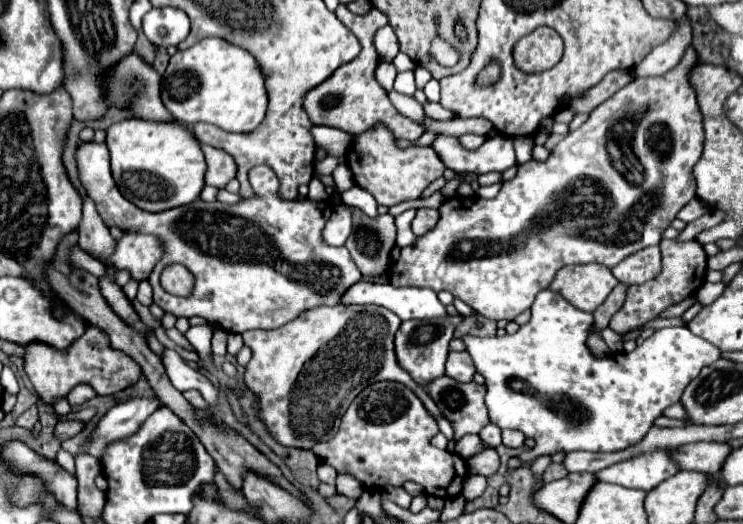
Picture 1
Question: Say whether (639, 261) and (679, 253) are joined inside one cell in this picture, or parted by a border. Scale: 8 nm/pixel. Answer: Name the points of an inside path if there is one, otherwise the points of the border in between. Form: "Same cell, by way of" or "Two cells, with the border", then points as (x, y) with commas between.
Two cells, with the border (629, 285), (644, 284), (644, 282), (653, 280), (660, 274), (662, 261), (659, 245)

